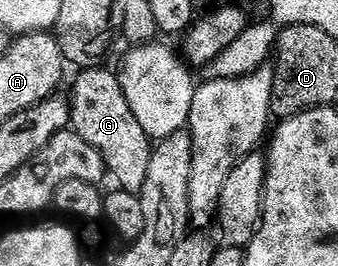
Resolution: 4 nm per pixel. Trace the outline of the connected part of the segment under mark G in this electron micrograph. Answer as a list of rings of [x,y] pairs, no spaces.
[[[103,66],[89,67],[77,74],[80,76],[72,87],[72,95],[70,94],[70,127],[80,134],[82,141],[90,141],[90,145],[94,145],[98,153],[102,153],[108,175],[120,182],[117,183],[119,190],[139,193],[142,185],[146,185],[146,173],[150,170],[154,143],[138,125],[138,120],[126,101],[119,74],[115,70],[104,70]]]

